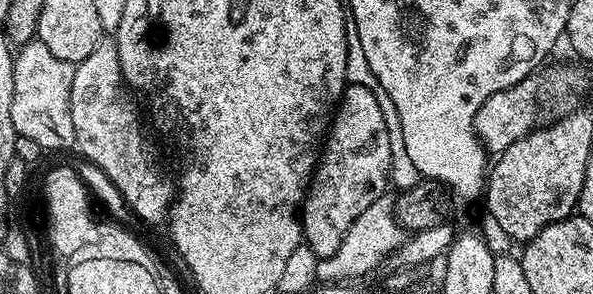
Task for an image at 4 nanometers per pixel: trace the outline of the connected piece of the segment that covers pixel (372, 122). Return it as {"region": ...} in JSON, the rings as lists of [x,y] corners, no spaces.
{"region":[[[356,83],[344,87],[333,112],[325,142],[322,144],[315,173],[311,176],[311,186],[307,188],[307,195],[303,199],[301,208],[305,246],[313,249],[313,253],[320,260],[333,258],[336,249],[342,243],[342,238],[345,237],[346,230],[353,221],[388,190],[387,174],[390,164],[389,129],[385,129],[385,117],[377,105],[377,97],[369,93],[369,89]]]}

